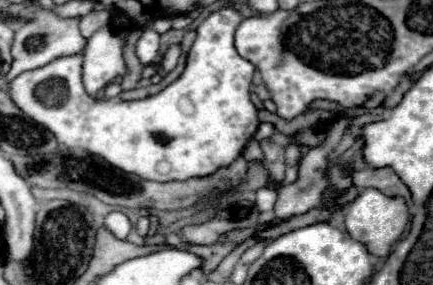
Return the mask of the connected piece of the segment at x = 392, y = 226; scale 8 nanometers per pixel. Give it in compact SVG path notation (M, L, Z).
M365 189L359 197L351 203L351 209L345 217L345 227L355 241L363 241L367 251L377 257L387 257L391 253L391 245L403 235L409 223L409 211L403 197L389 197L383 195L379 189Z

